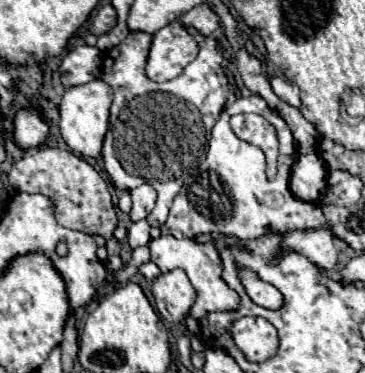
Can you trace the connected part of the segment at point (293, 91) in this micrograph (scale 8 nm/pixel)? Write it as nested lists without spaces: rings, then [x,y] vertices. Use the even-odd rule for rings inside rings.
[[[272,78],[270,84],[272,84],[272,90],[278,94],[280,100],[288,102],[288,104],[294,106],[294,108],[300,108],[300,96],[298,96],[300,90],[296,88],[296,84],[286,82],[284,78]]]

